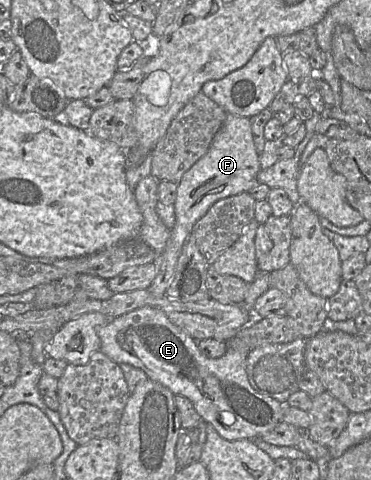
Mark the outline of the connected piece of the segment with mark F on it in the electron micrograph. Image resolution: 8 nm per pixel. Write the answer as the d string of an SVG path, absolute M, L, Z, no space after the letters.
M228 114L224 124L214 136L208 152L184 173L178 183L177 198L174 204L176 223L171 229L163 253L153 262L156 267L156 276L148 288L153 296L157 298L166 296L166 291L174 277L182 248L196 222L218 200L242 192L249 192L251 188L258 184L257 175L260 170L260 154L254 144L251 119Z

